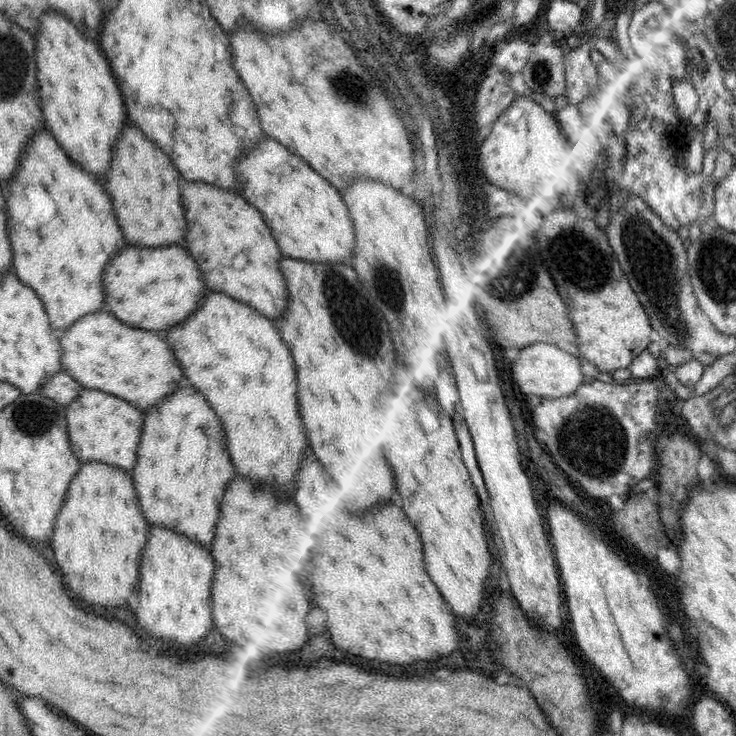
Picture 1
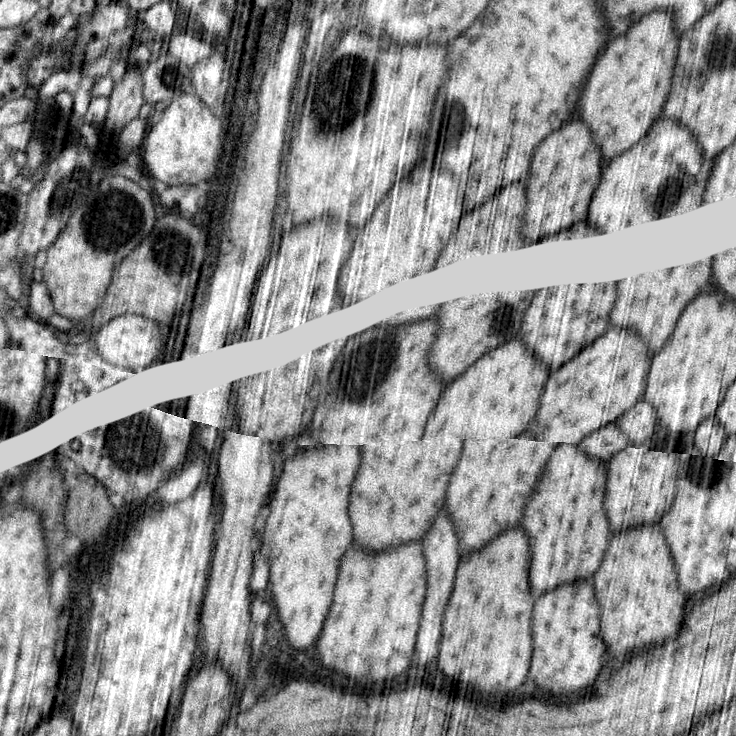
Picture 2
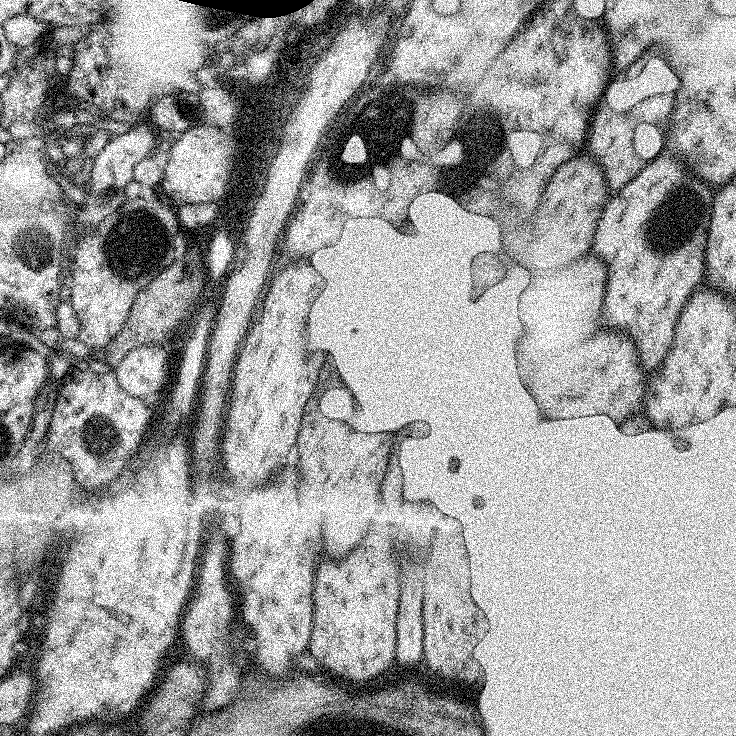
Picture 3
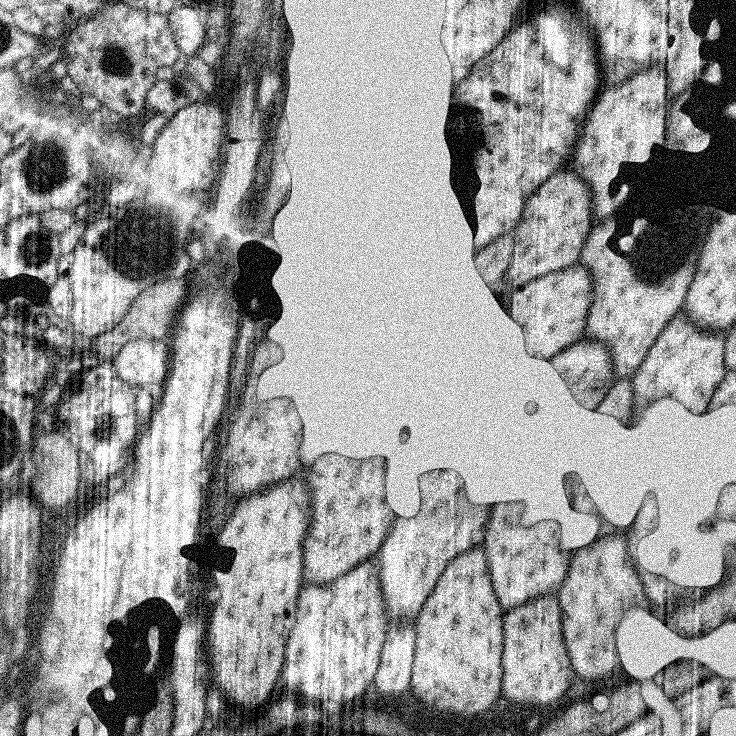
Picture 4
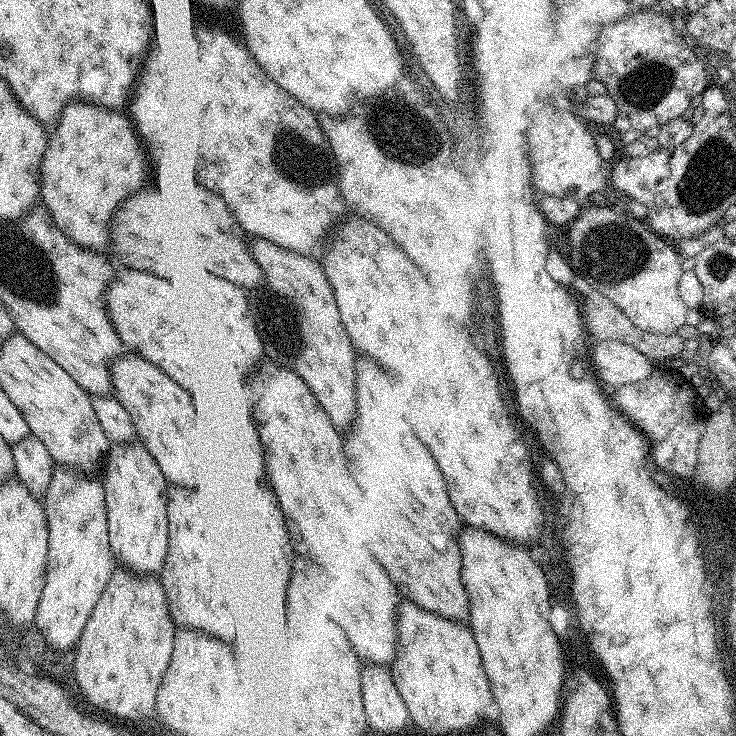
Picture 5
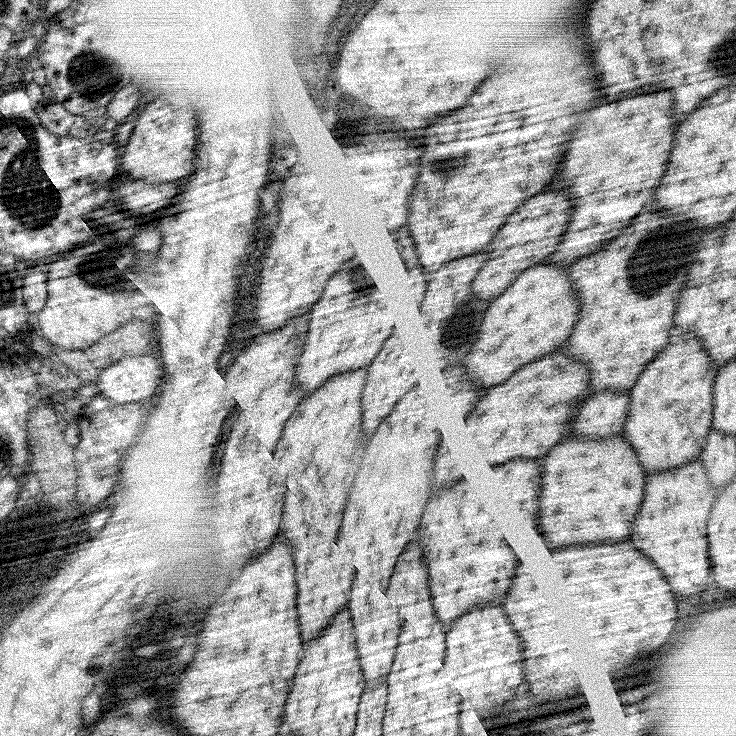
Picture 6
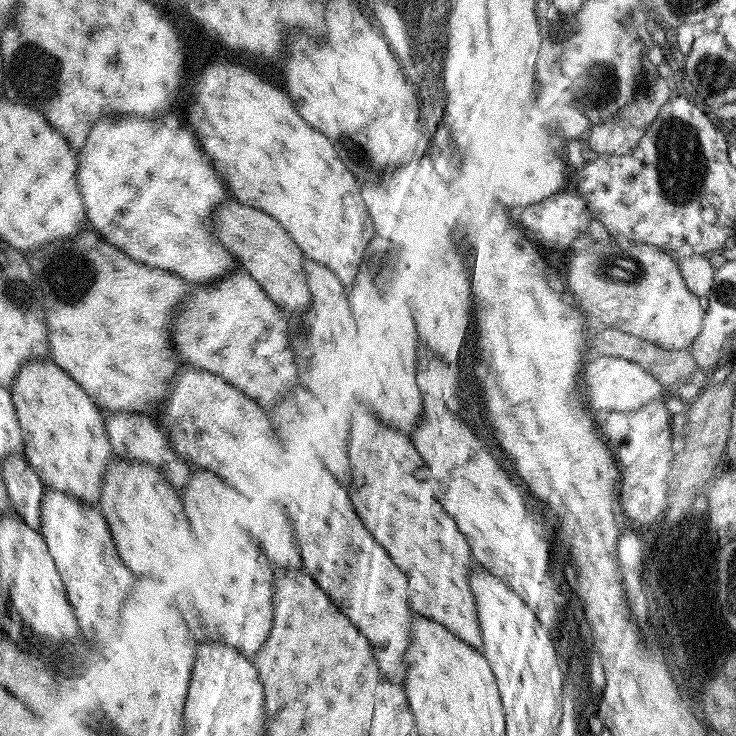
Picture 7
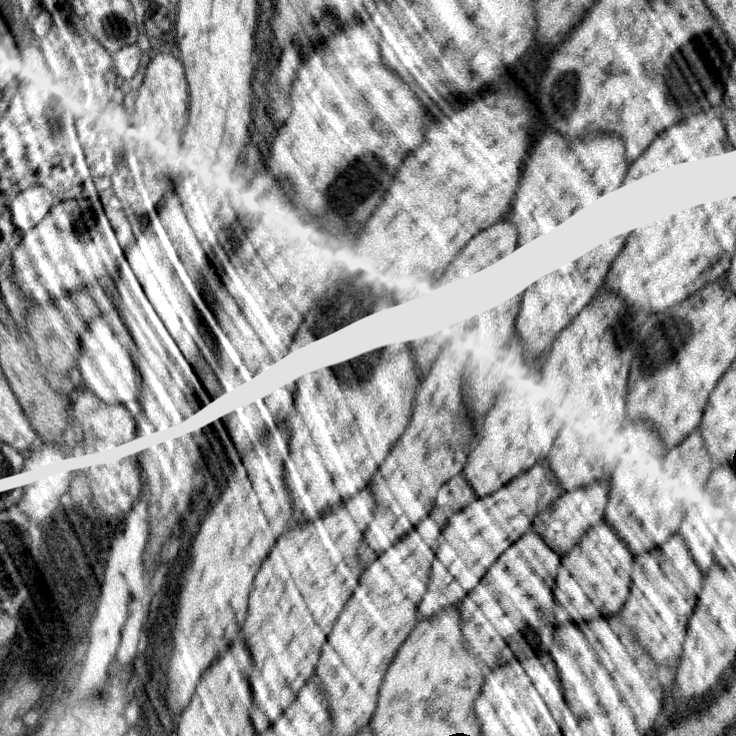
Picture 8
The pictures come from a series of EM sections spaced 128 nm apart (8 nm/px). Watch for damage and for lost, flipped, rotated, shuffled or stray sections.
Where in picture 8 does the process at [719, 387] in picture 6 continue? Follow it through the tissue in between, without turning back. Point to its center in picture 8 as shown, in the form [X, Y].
[686, 468]

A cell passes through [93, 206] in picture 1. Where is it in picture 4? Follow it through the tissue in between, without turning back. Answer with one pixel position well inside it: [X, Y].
[641, 261]

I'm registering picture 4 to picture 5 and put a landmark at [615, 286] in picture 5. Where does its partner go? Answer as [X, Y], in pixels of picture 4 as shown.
[131, 283]

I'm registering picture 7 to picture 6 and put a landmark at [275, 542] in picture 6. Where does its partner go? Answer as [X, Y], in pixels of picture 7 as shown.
[463, 542]

